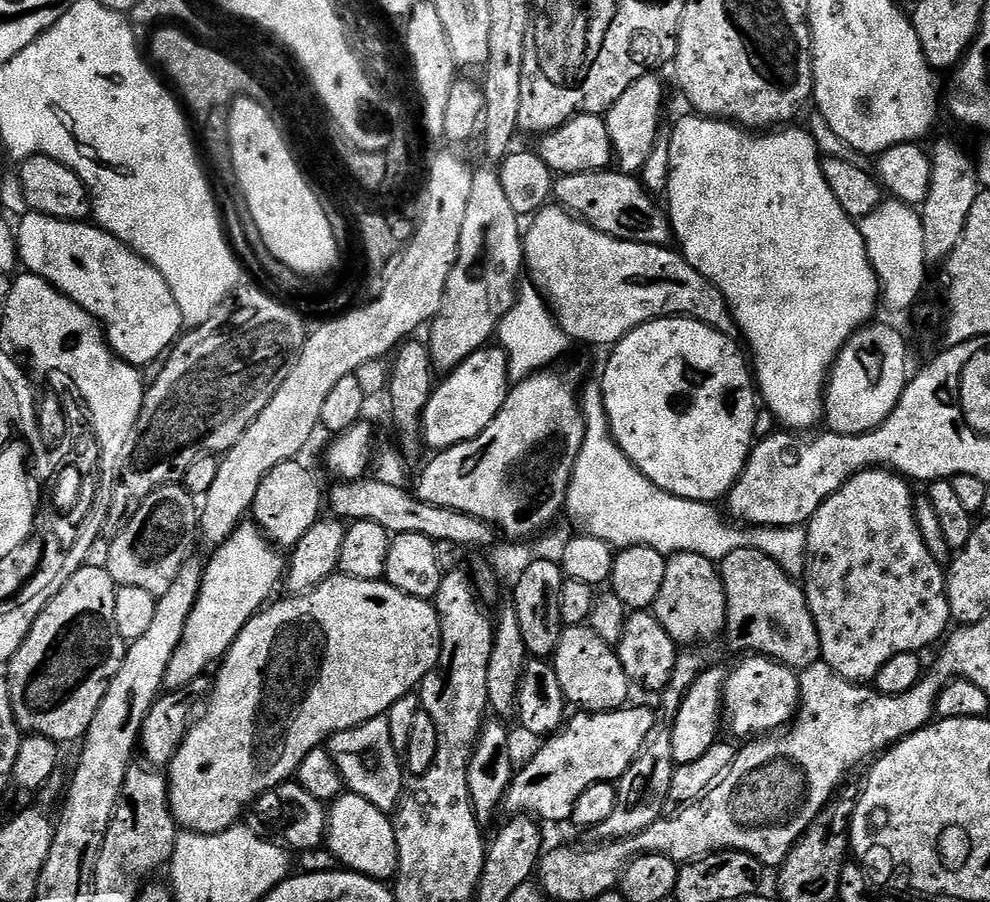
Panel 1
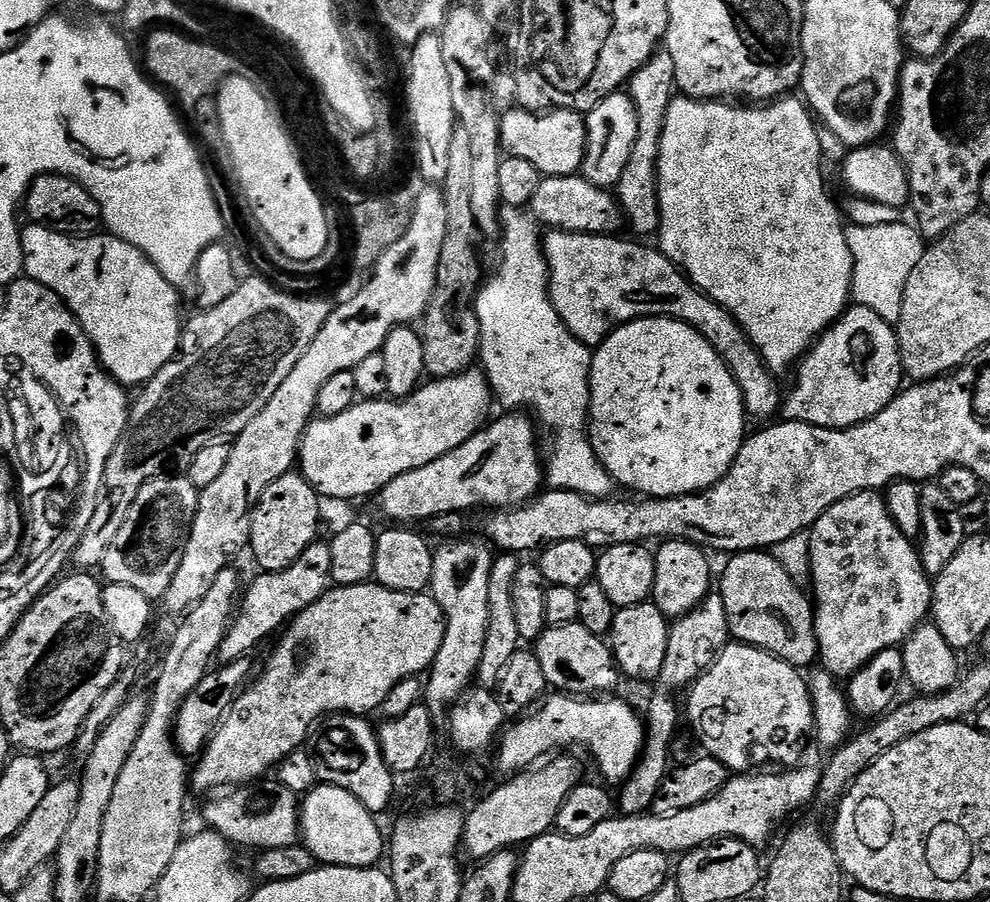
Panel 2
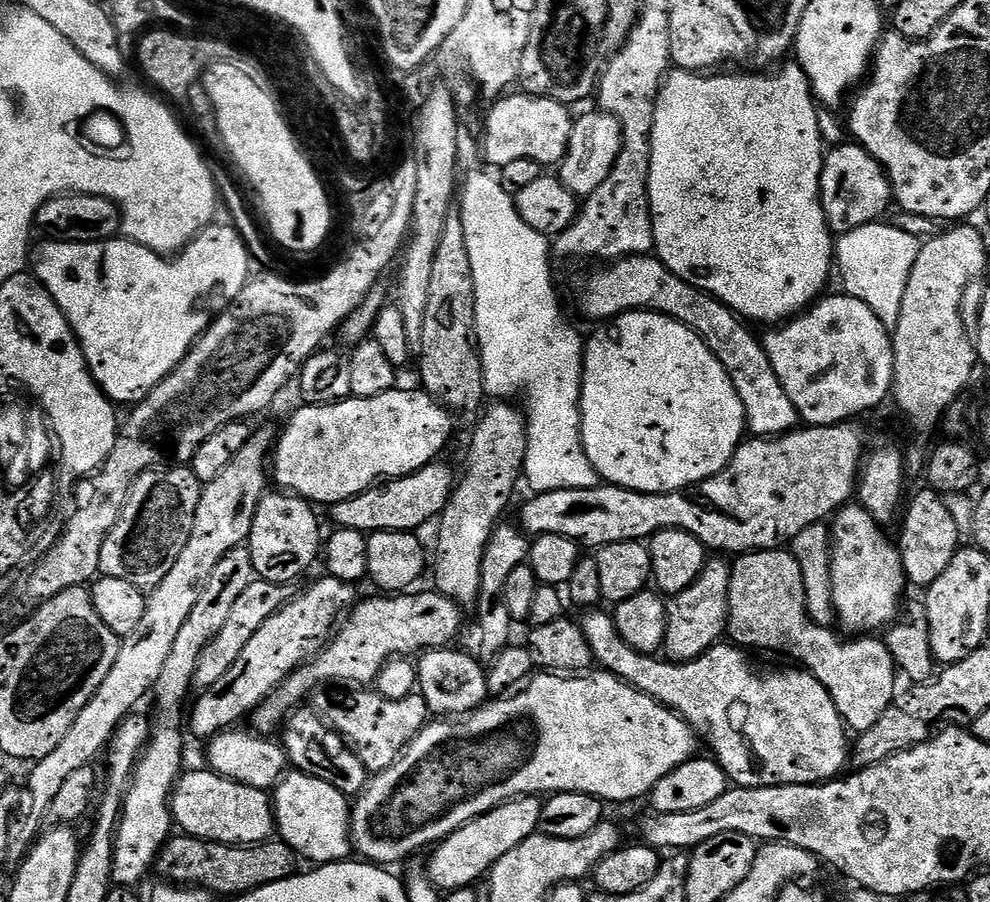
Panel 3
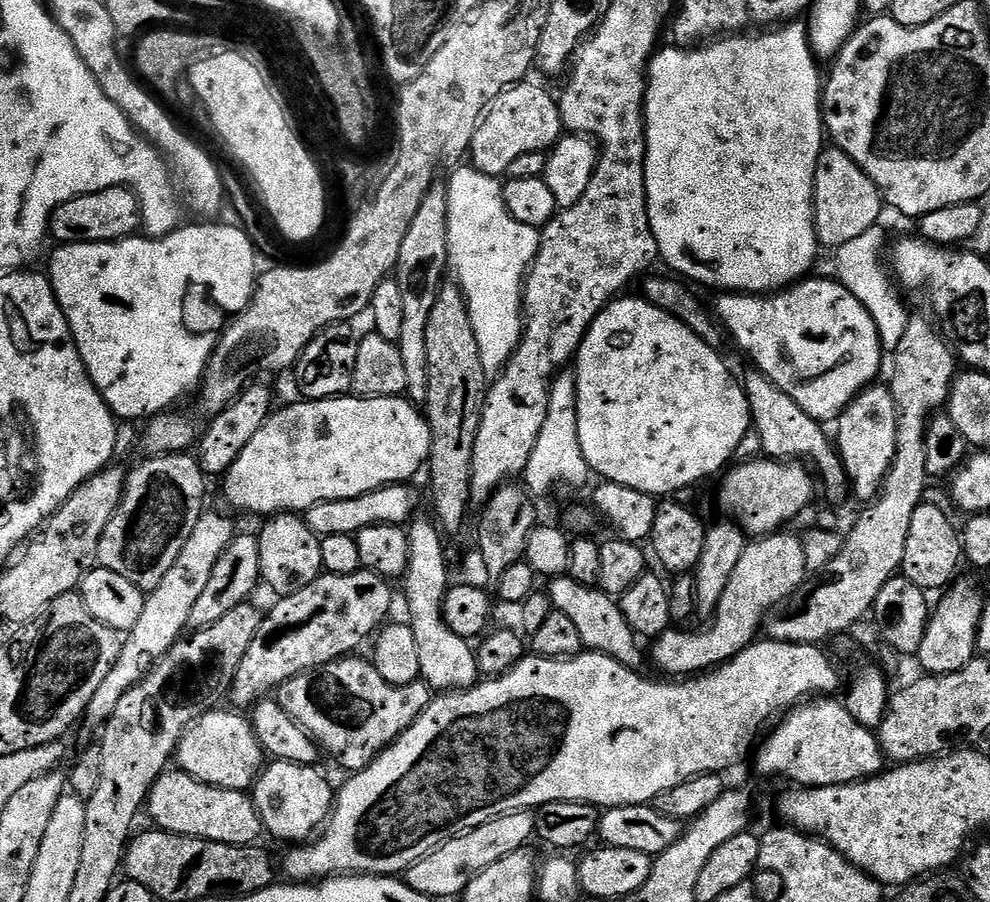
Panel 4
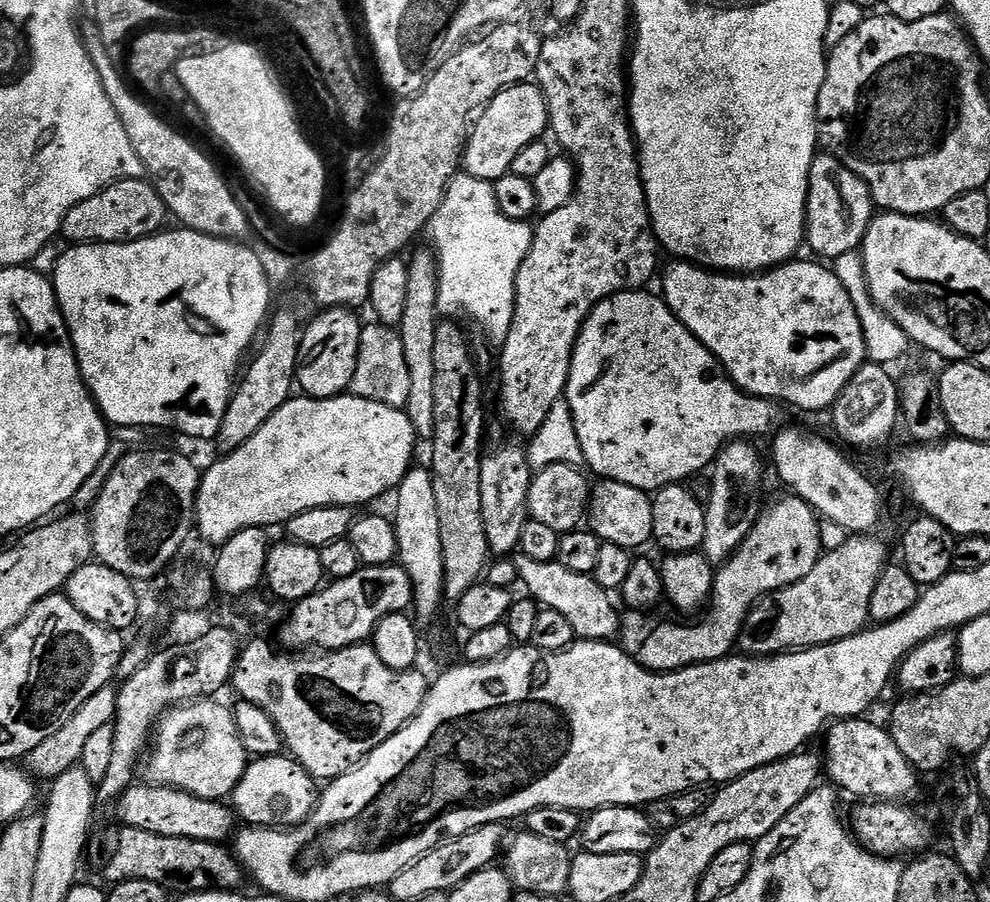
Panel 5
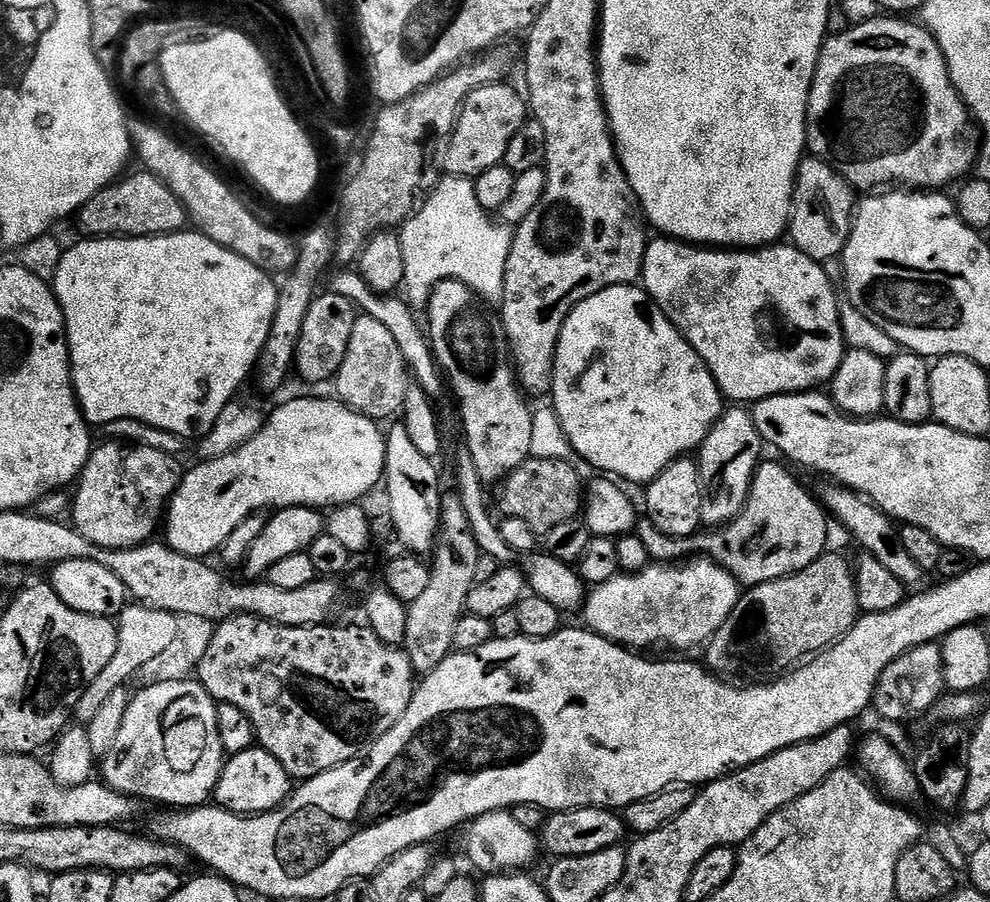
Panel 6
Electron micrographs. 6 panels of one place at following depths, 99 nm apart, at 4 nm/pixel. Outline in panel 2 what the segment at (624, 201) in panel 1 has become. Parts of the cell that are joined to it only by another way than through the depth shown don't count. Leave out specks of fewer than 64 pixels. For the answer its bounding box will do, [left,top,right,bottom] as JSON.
[530,174,622,234]

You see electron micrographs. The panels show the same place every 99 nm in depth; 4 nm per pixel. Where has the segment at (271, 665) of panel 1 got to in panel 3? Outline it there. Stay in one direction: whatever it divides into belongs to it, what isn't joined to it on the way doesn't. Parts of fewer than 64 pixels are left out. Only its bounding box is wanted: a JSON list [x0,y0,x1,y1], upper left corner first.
[255,591,464,734]

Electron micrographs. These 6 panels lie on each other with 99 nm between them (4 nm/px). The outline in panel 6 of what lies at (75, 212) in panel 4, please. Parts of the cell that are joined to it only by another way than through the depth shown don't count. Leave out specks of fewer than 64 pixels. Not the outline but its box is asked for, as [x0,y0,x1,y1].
[78,170,189,237]

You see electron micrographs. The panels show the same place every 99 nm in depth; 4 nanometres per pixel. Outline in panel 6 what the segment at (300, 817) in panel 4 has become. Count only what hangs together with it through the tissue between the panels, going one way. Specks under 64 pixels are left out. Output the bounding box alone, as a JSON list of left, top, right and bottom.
[214,746,294,816]

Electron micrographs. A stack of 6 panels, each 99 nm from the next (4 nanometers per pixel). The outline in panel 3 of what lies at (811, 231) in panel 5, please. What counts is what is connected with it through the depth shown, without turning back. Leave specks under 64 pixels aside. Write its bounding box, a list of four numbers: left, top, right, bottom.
[820,142,893,234]

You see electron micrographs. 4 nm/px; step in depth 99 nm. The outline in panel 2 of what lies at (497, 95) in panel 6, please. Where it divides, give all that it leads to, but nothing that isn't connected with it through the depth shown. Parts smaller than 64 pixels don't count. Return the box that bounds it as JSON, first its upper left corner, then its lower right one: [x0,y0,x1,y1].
[500,106,588,177]

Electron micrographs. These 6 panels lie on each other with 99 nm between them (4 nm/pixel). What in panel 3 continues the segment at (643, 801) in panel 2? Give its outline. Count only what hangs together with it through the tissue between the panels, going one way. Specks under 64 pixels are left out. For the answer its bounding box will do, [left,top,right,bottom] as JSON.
[663,554,732,662]

